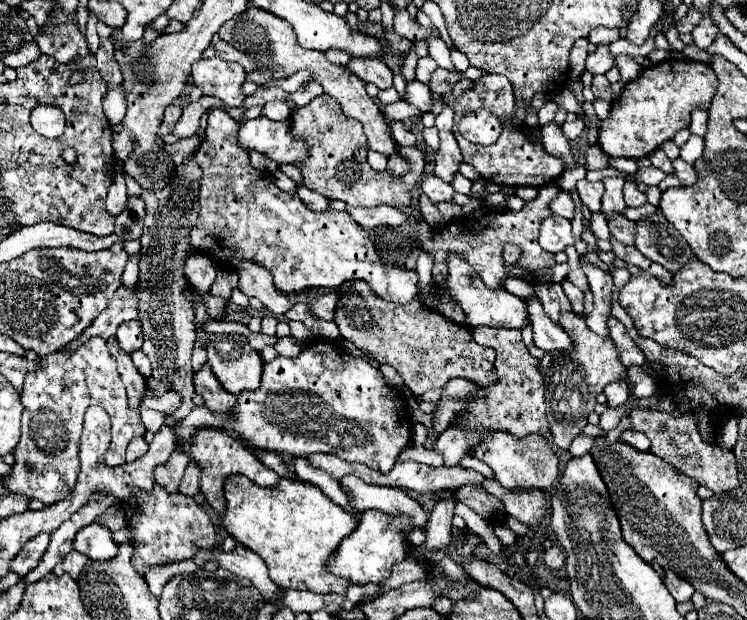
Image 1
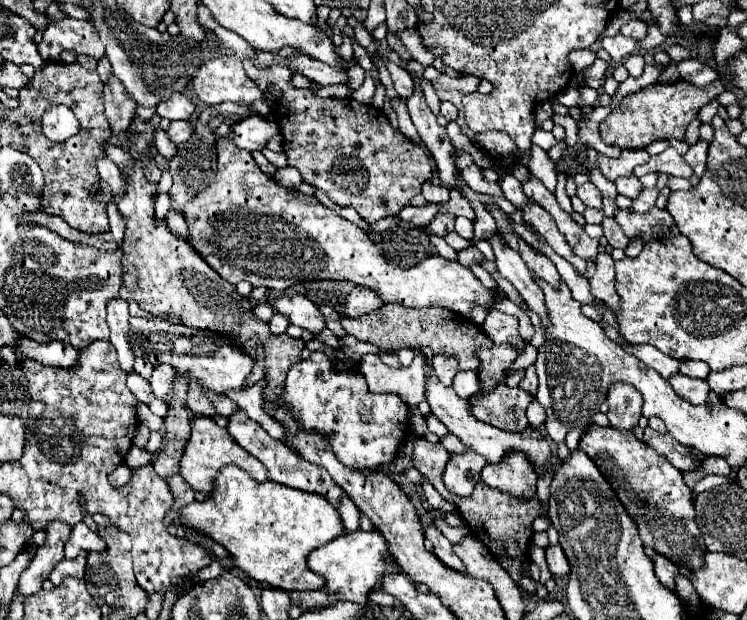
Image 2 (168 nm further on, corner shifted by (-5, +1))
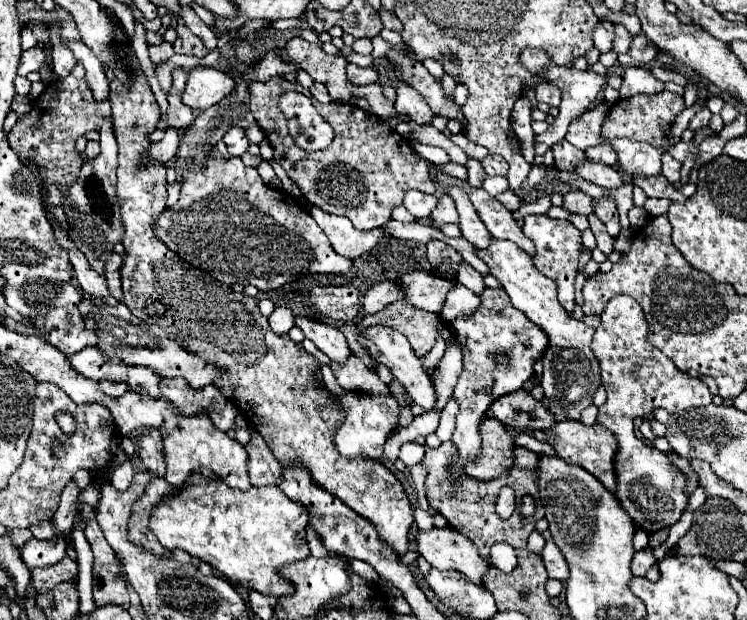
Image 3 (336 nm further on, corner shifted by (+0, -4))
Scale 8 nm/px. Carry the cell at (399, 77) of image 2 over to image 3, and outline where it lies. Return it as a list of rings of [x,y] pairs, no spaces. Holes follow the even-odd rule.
[[[398,84],[396,92],[398,92],[398,100],[396,100],[394,110],[396,110],[398,116],[408,116],[408,118],[412,118],[414,122],[418,122],[422,126],[432,122],[432,118],[436,114],[422,100],[422,96],[418,96],[418,92],[414,92],[412,88],[406,88],[404,84]]]

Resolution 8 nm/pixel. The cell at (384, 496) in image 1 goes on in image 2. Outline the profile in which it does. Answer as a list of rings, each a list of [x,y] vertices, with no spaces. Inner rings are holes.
[[[433,521],[425,527],[425,537],[435,545],[435,551],[433,551],[433,553],[435,553],[443,563],[447,563],[449,567],[455,567],[455,569],[459,569],[459,571],[465,571],[461,559],[453,553],[453,545],[451,545],[449,539],[435,527]]]

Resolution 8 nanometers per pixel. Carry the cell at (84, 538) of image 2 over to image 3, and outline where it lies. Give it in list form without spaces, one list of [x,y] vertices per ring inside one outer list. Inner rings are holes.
[[[58,536],[52,540],[36,540],[30,538],[22,548],[20,548],[20,558],[28,566],[28,570],[34,570],[38,566],[50,566],[56,564],[66,556],[66,544],[70,540],[64,538],[60,540]]]

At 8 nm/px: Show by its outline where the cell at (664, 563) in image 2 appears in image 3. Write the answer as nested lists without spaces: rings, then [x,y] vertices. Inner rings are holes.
[[[648,546],[648,548],[640,550],[640,552],[634,552],[632,564],[630,564],[630,568],[632,568],[632,574],[634,574],[634,576],[644,576],[644,574],[648,572],[648,568],[656,562],[656,558],[654,558],[654,554],[652,554],[650,550],[652,550],[652,548]]]

